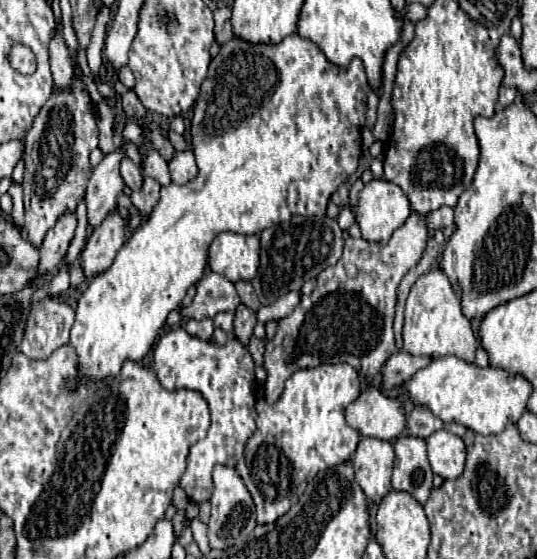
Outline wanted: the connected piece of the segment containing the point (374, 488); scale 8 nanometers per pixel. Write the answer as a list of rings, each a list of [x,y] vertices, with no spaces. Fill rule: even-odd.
[[[361,440],[351,460],[355,470],[355,482],[367,496],[367,504],[379,504],[391,490],[393,470],[393,446],[385,440]]]

